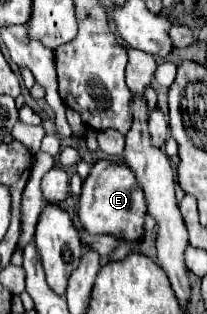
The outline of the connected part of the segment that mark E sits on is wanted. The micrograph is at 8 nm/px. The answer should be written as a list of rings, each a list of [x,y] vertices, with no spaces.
[[[95,162],[91,174],[83,182],[83,192],[79,200],[79,218],[83,228],[89,234],[113,234],[119,240],[141,242],[145,236],[145,214],[147,200],[143,188],[135,178],[135,172],[123,162]]]

